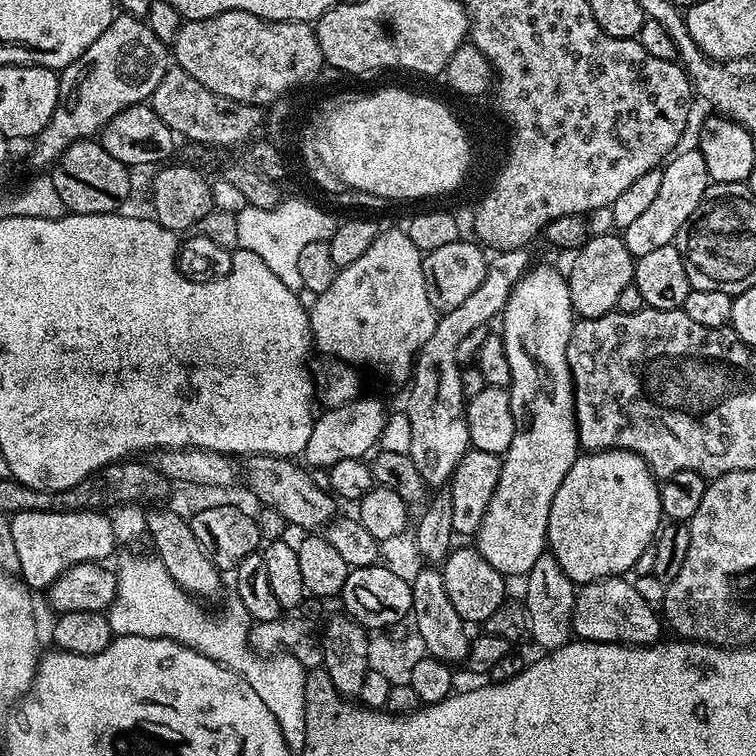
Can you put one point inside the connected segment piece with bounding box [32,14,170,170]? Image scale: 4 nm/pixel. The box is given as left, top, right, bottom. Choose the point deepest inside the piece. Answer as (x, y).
(122, 67)

